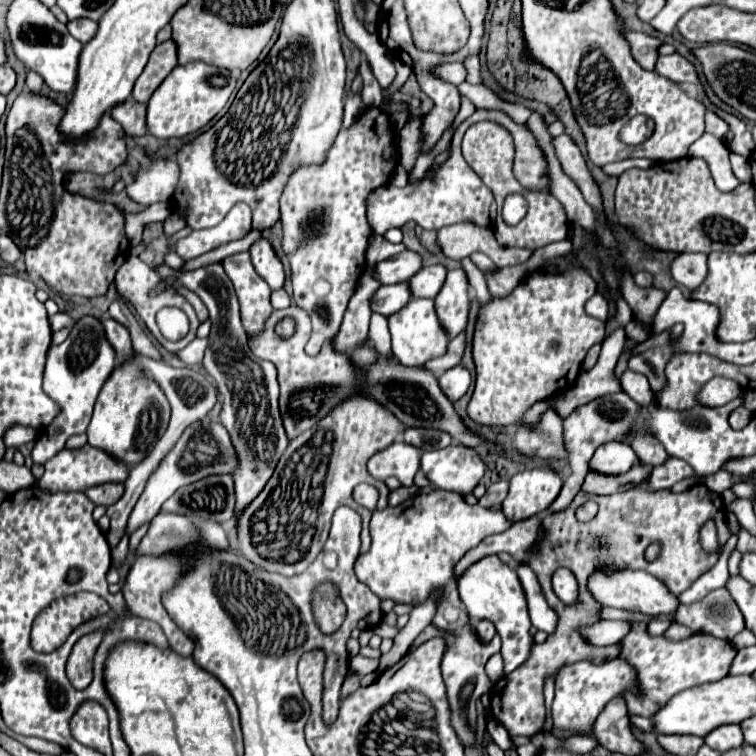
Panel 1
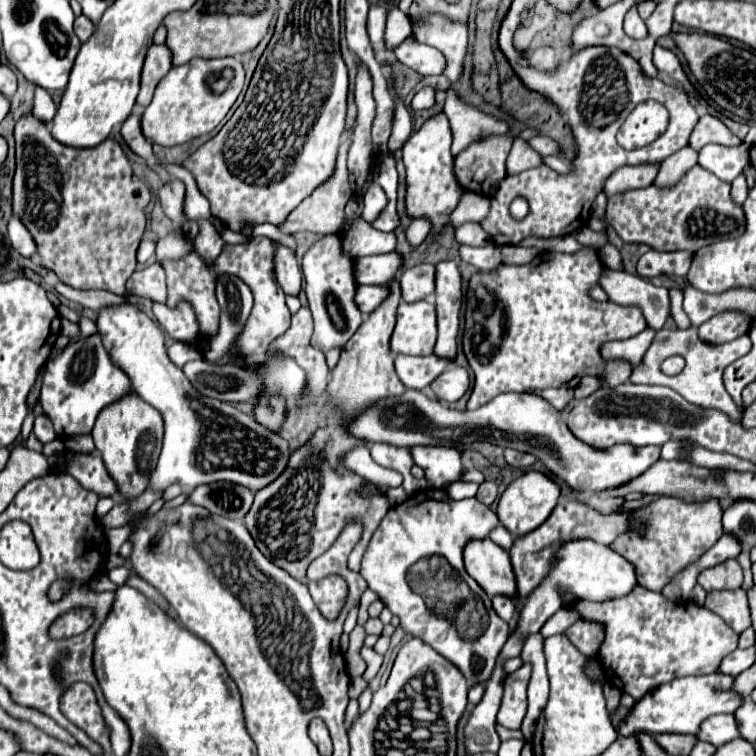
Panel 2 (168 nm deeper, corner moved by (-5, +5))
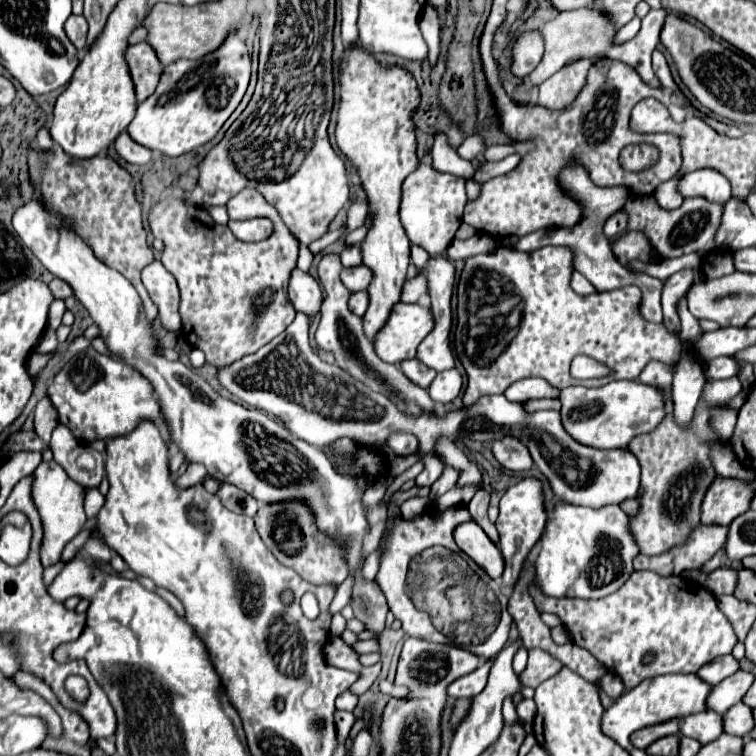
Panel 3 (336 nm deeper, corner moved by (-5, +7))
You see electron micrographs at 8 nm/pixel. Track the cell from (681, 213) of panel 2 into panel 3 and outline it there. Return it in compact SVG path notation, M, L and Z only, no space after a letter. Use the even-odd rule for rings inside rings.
M631 195L621 209L629 223L627 231L641 231L647 235L651 245L665 257L681 257L687 253L711 251L715 249L715 233L721 225L723 205L707 201L705 197L687 197L677 209L663 209L653 195Z

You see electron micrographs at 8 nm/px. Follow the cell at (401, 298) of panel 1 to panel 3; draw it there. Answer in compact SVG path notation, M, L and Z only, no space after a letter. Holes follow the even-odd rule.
M357 291L357 293L351 293L349 307L351 307L351 311L353 311L355 315L363 315L367 305L369 305L369 293L367 293L367 291Z

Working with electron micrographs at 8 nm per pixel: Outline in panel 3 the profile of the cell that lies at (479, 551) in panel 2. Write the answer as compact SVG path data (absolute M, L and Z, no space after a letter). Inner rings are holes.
M475 521L463 523L455 529L455 543L479 567L483 567L491 579L499 579L503 575L505 561L501 549L485 535L485 531Z

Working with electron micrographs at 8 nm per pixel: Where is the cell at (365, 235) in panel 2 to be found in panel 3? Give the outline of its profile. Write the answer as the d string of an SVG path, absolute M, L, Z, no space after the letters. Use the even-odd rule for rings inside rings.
M347 245L347 247L341 251L339 257L341 257L343 267L353 267L353 265L357 265L357 263L361 261L361 249Z

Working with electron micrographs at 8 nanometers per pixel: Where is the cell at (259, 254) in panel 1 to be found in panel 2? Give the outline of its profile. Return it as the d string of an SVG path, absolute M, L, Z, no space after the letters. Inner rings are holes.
M277 245L275 253L275 273L277 273L277 283L285 291L285 295L299 295L303 289L303 273L297 265L295 253L289 251L283 245Z

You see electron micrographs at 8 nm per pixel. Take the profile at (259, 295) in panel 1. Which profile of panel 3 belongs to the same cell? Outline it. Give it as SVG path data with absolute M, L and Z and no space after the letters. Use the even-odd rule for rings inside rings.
M167 197L155 203L149 225L165 243L161 263L177 279L181 291L179 313L187 343L201 349L207 363L221 367L259 351L295 319L295 309L287 299L287 279L297 263L297 239L277 215L269 239L243 243L211 217L199 221L199 211L203 207Z

